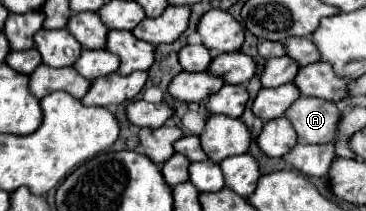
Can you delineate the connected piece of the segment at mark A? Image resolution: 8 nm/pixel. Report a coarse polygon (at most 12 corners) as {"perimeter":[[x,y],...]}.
{"perimeter":[[299,96],[285,114],[297,138],[333,142],[341,114],[333,102]]}

